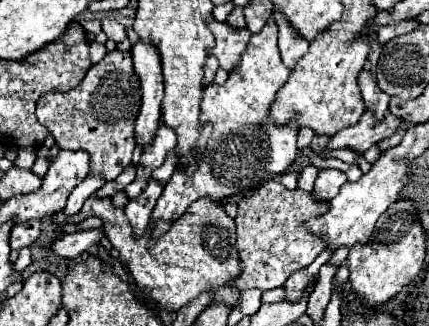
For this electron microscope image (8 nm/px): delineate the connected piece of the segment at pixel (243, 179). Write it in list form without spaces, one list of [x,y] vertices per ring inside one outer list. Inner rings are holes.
[[[271,17],[265,23],[265,27],[261,29],[261,33],[251,37],[251,41],[247,45],[247,53],[243,53],[241,63],[229,73],[229,79],[223,85],[212,83],[204,87],[201,99],[201,117],[203,117],[203,121],[213,123],[213,139],[217,143],[207,143],[203,161],[199,163],[199,169],[195,171],[191,181],[183,181],[181,173],[173,173],[173,177],[165,185],[165,189],[151,213],[151,221],[149,221],[153,241],[163,237],[169,231],[169,227],[173,225],[173,221],[177,217],[181,217],[193,201],[197,201],[201,197],[211,197],[217,201],[219,197],[229,197],[231,193],[239,193],[239,189],[251,189],[251,185],[255,185],[255,181],[263,181],[263,177],[267,173],[281,173],[283,169],[287,169],[287,165],[291,165],[291,161],[297,157],[297,129],[275,129],[275,125],[267,125],[267,109],[275,101],[275,95],[285,85],[285,81],[287,81],[287,67],[283,65],[281,55],[279,55],[277,23]]]

